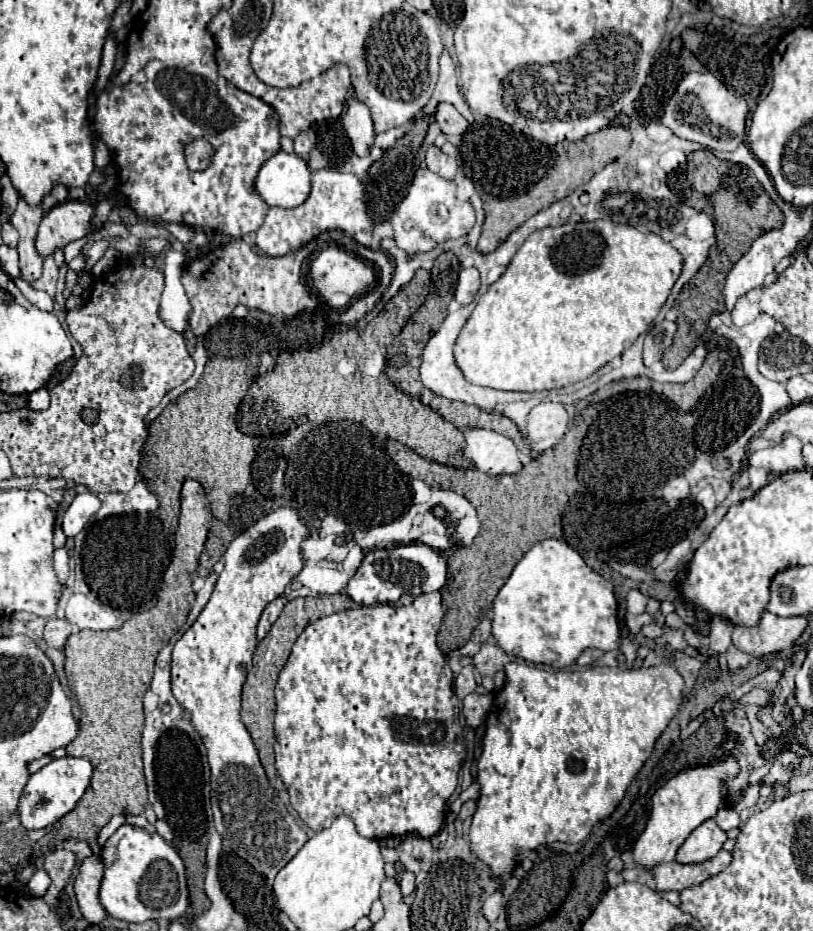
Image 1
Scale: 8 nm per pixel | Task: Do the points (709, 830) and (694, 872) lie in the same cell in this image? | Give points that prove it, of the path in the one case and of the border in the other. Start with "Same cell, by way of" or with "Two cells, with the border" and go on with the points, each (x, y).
Two cells, with the border (675, 860), (678, 863), (685, 864), (703, 863), (708, 859), (712, 859), (720, 849), (723, 849)

